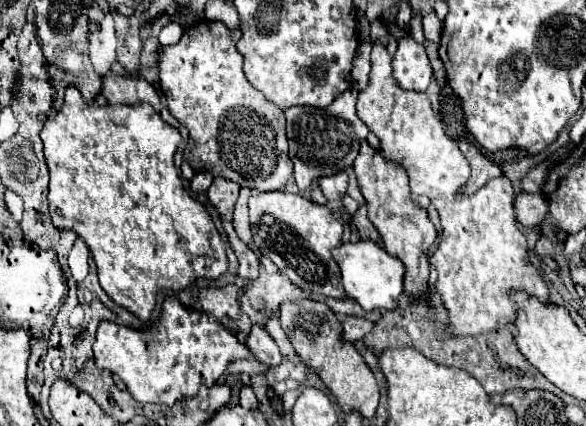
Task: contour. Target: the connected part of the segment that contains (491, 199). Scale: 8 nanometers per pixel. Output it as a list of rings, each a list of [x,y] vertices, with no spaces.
[[[376,40],[372,44],[372,72],[370,72],[370,84],[366,90],[360,92],[356,112],[362,118],[362,122],[368,124],[368,128],[380,138],[382,152],[386,160],[400,162],[410,178],[412,194],[426,194],[430,202],[436,206],[442,222],[442,240],[438,244],[438,250],[428,258],[430,264],[438,270],[436,280],[436,292],[442,298],[442,304],[448,312],[448,334],[452,336],[476,336],[484,332],[498,330],[498,324],[504,320],[514,320],[514,314],[518,310],[516,302],[510,298],[510,290],[522,290],[528,296],[538,298],[540,302],[550,302],[550,290],[546,280],[540,276],[540,270],[530,262],[530,252],[526,238],[514,224],[514,186],[506,174],[488,180],[486,186],[482,186],[474,196],[462,196],[458,198],[458,188],[470,178],[470,164],[466,156],[460,152],[458,142],[450,138],[444,132],[444,126],[438,118],[434,118],[430,98],[426,92],[416,90],[404,90],[398,86],[396,78],[392,76],[392,58],[386,50],[386,46]]]

